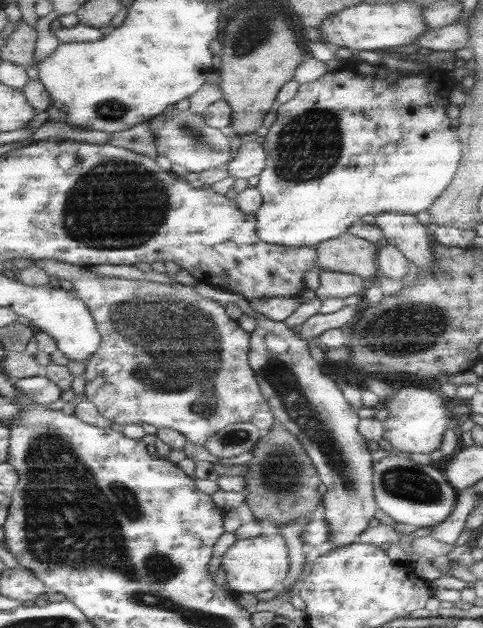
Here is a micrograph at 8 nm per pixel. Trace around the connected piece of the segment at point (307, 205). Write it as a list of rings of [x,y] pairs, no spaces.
[[[361,62],[356,64],[353,70],[335,70],[326,73],[322,78],[301,84],[296,96],[286,104],[282,104],[277,110],[277,119],[274,126],[268,131],[268,136],[262,144],[268,152],[268,164],[264,172],[260,174],[256,188],[262,194],[263,205],[256,212],[258,236],[268,242],[268,244],[280,244],[288,248],[306,248],[306,246],[318,246],[325,240],[332,240],[345,232],[349,232],[350,227],[358,223],[364,216],[378,215],[383,212],[393,212],[394,214],[418,214],[427,210],[434,200],[441,196],[449,184],[452,182],[456,166],[458,166],[458,156],[460,156],[460,144],[458,144],[457,132],[448,126],[448,116],[446,116],[446,106],[448,100],[446,95],[450,92],[452,82],[448,82],[441,77],[426,76],[427,68],[414,70],[394,70],[381,65]]]

